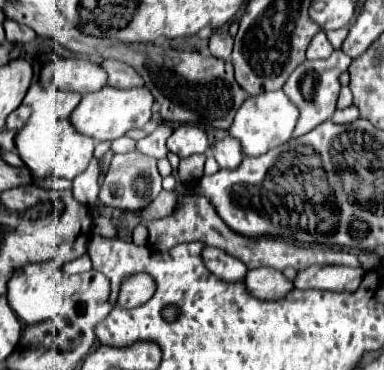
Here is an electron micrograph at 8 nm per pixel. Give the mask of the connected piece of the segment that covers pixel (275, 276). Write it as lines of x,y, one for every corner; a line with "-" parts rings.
271,268
249,270
245,276
245,288
249,294
261,300
277,300
285,298
293,290
293,282
289,282
283,272

